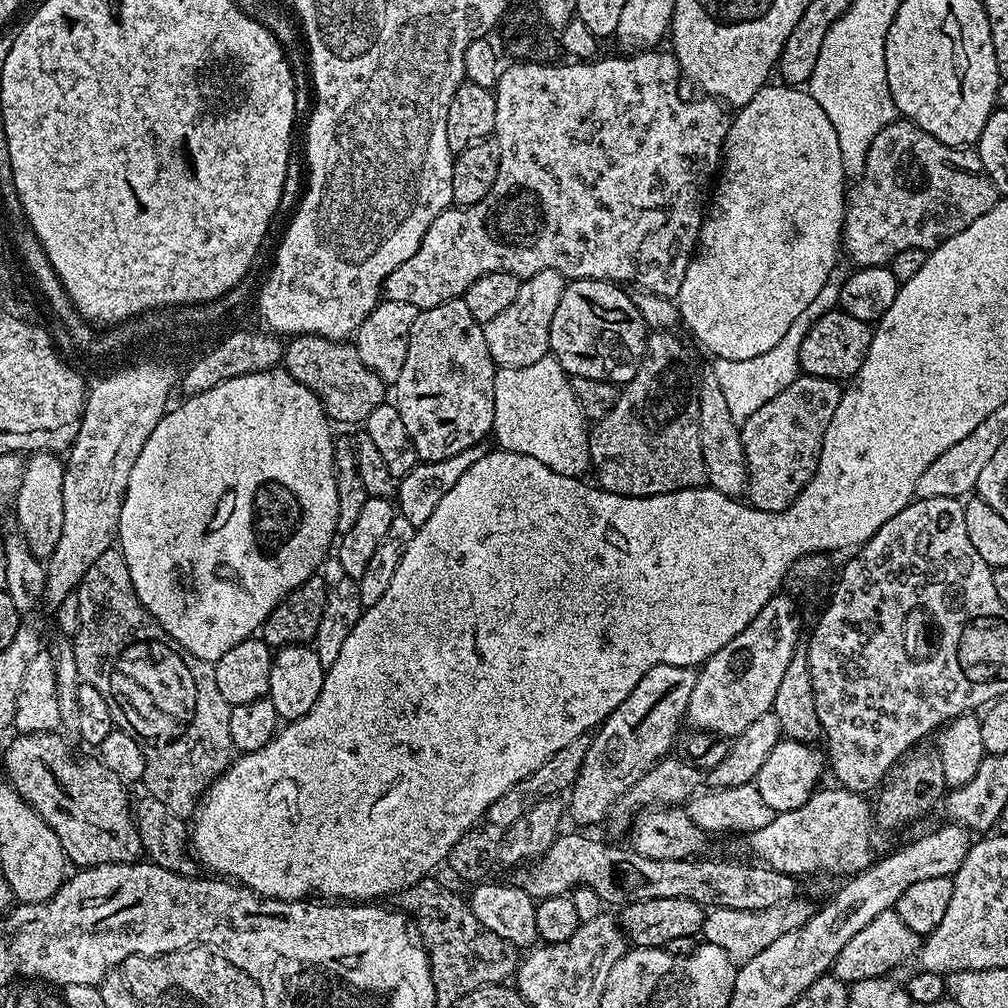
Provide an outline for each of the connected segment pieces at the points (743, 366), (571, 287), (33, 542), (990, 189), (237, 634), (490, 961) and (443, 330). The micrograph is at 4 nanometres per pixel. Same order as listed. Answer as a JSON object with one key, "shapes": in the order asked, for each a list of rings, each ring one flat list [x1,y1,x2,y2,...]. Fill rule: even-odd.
{"shapes":[[[832,271,828,275,827,282,822,286,822,290,818,290,814,302,810,302,810,306,806,306,806,310,802,310,802,314,798,314,798,318,794,318,790,330,786,330,786,334,782,334,782,339,772,349,766,350,766,354,758,354,758,358,738,358,737,360,719,358,715,361,716,365,711,365,710,371,718,378,718,386,722,386,730,414,734,414,734,418,738,422,750,418,750,414,754,414,754,410,766,406,766,402,770,402,770,398,782,394,782,390,786,390,786,386,790,386,790,382,794,382,796,377,801,375,802,338,806,338,814,321,822,318,822,314,833,311,839,305,844,277,843,271]],[[573,280,565,287,562,302,558,302,558,310,554,310,554,318,550,321,548,351,556,357,569,377,616,382,620,375,623,377,639,368,640,361,644,359,650,329,644,323,642,314,638,314,638,306,632,301,631,295,620,288,623,287,619,283,610,280]],[[34,452,31,453,27,457,28,460,28,469,23,469,22,475,19,477,18,480,18,487,16,489,16,494,14,497,14,508,16,504,16,522,18,525,18,531,20,534,20,537,23,538,23,540,26,542,26,546,33,554,36,555,37,560,44,562,47,561,48,557,52,556,54,554,54,550,58,546,58,538,62,538,62,518,64,517,64,503,62,502,62,482,64,481,64,469,66,467,65,461,61,459,57,453,54,452]],[[903,118,892,120,882,130,878,130,878,138,874,138,874,142,870,142,870,150,866,154,864,172,853,184,856,185,853,188,851,185,846,192,842,252,843,255,846,254,853,260,853,265,862,268,879,268,881,266,891,265,894,254,898,254,898,250,910,250,911,248,931,250,937,248,939,244,946,242,954,234,966,230,966,226,970,226,970,222,982,218,982,214,986,214,992,209,998,199,994,182,990,178,990,174,986,174,986,170,980,161,979,151,973,150,971,147,955,148,954,146,946,146,942,142,938,142,938,138,926,134,926,130,922,130,917,124,912,123,911,120]],[[280,366,266,372,242,374,242,378,230,378,214,386,214,390,187,397,184,403,167,411,161,424,154,428,150,438,146,438,146,448,138,454,134,470,130,470,132,479,124,495,120,523,123,542,127,546,130,580,134,582,134,590,144,609,160,623,166,634,170,634,170,638,190,650,190,654,214,662,222,658,230,646,238,646,238,642,249,639,255,633,252,631,263,625,269,611,284,601,284,595,317,575,318,569,329,559,330,549,338,536,336,523,339,514,334,433,320,399]],[[425,878,412,888,395,893,394,904,399,911,411,917,424,947,428,949,436,996,457,996,461,999,480,987,504,984,515,977,521,953,515,944,506,942,506,938,498,938,494,930,482,926,465,897,463,900,452,892,443,892,432,878],[404,900,412,900,416,908,412,908,412,904,404,904]],[[462,298,417,311,414,326,410,326,406,362,394,382,394,403,421,461,454,458,454,454,487,441,487,436,489,439,497,367,490,346,486,346,484,325,470,314]]]}

